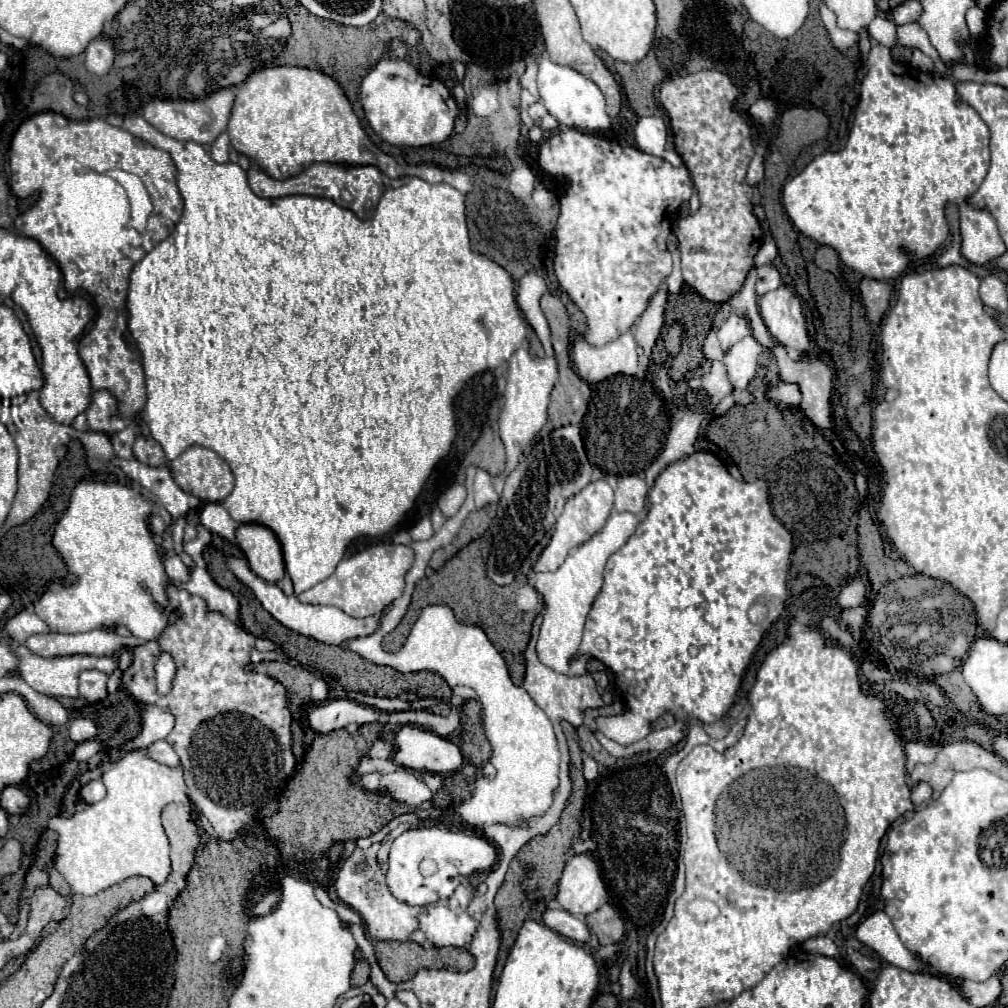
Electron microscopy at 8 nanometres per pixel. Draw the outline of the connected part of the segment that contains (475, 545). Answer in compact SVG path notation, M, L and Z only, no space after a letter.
M479 540L471 542L463 550L459 550L441 570L433 572L429 578L421 580L415 588L413 594L415 604L427 606L427 604L445 604L455 612L455 618L465 624L475 624L481 626L489 640L499 648L503 654L511 680L521 686L523 676L525 676L525 656L523 650L529 644L531 636L531 626L537 616L537 612L521 612L517 608L517 584L511 584L511 588L499 588L497 584L491 584L485 574L485 562L481 556L481 546Z

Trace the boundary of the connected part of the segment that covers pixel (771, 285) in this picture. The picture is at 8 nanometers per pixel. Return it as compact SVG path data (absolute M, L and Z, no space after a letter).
M773 264L757 268L757 294L759 296L779 288L779 284L781 284L781 276Z

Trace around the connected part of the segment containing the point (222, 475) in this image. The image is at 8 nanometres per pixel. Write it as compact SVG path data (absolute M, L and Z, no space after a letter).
M203 446L187 448L169 468L177 486L203 502L223 502L235 486L229 464Z

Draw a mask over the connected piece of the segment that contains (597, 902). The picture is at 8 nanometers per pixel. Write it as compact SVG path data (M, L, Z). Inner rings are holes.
M589 854L573 856L559 880L557 902L573 916L587 916L607 902L599 866Z

